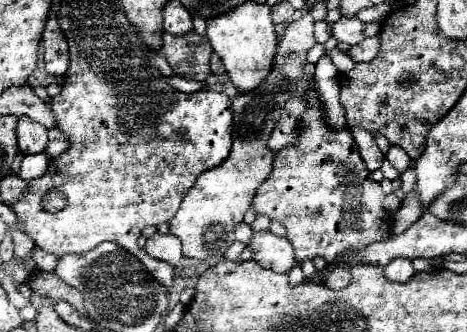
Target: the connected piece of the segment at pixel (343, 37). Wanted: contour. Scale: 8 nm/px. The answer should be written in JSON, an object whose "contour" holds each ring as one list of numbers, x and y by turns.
{"contour":[[341,17,331,25,331,33,337,41,347,45,357,45,359,41,365,39,363,23,357,17]]}

